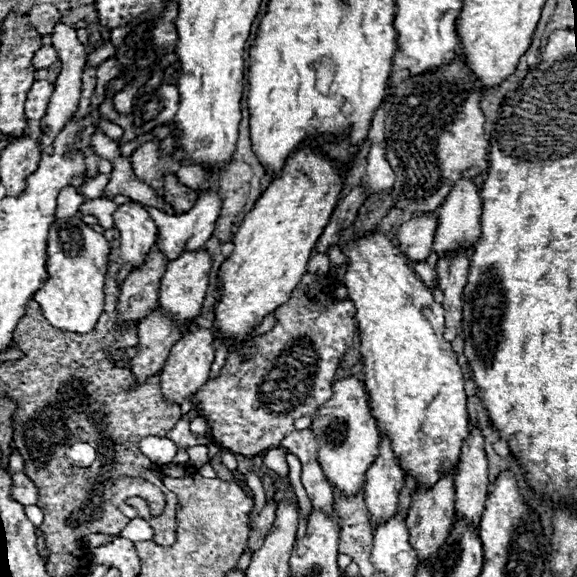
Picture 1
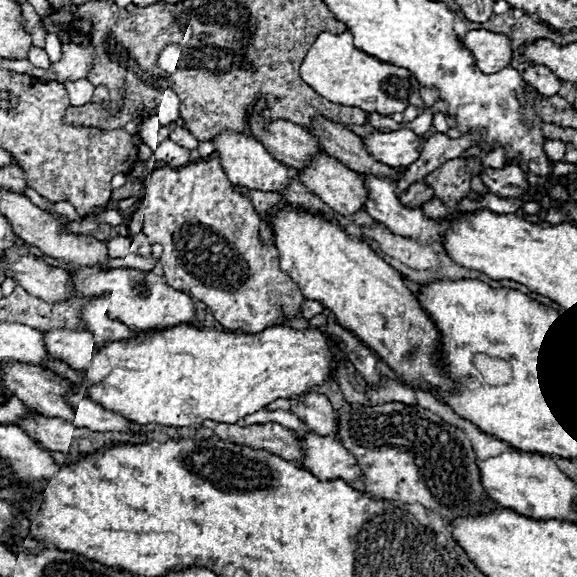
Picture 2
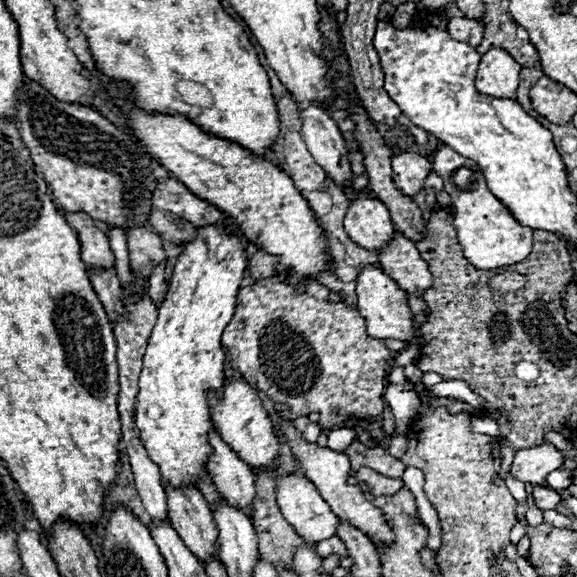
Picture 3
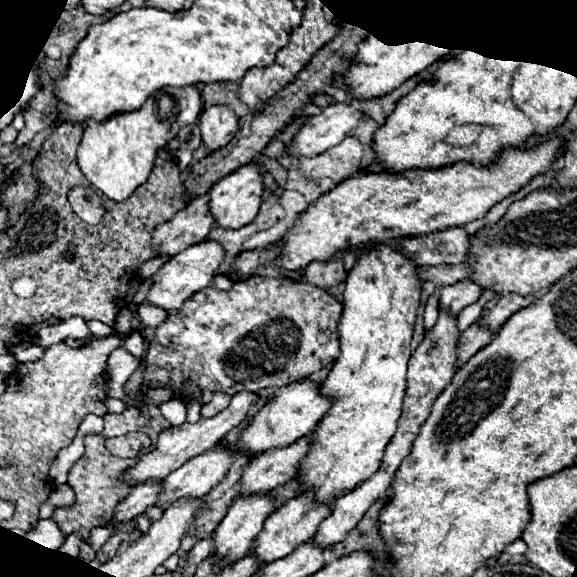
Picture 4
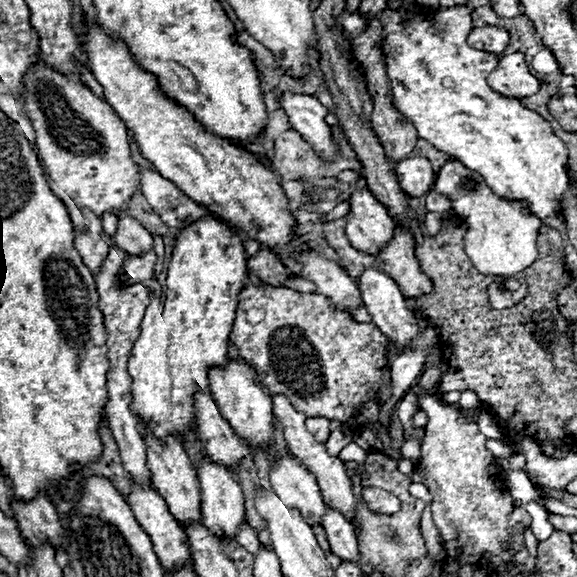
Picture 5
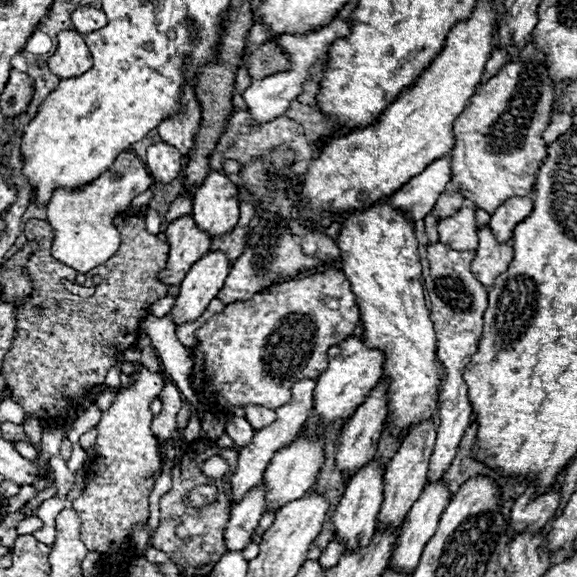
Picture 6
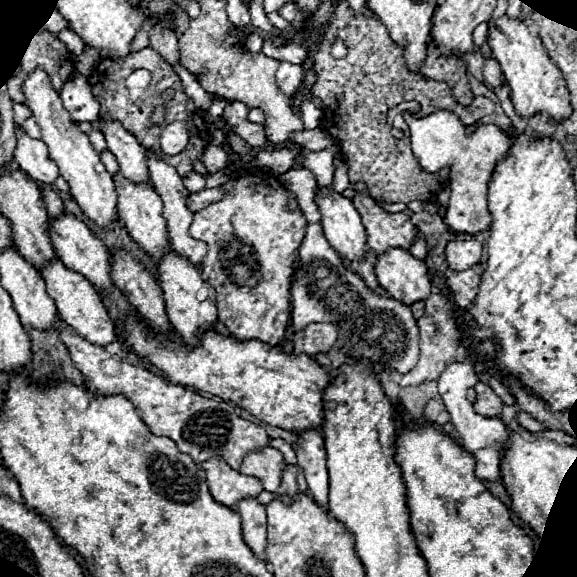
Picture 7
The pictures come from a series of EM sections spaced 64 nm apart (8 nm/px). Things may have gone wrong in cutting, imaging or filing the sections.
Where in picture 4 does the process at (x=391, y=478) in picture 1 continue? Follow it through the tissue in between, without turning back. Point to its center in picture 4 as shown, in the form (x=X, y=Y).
(x=274, y=468)

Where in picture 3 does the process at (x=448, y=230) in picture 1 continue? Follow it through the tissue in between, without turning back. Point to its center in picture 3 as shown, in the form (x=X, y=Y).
(x=95, y=252)

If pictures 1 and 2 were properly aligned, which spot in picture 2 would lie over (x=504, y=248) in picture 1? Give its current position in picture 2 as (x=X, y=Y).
(x=277, y=491)

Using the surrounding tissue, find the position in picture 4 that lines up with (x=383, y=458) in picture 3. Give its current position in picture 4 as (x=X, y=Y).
(x=126, y=420)

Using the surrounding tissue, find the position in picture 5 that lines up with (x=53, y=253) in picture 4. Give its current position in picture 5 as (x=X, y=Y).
(x=524, y=346)

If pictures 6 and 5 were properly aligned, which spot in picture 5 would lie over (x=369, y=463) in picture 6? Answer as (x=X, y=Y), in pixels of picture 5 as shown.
(x=204, y=448)

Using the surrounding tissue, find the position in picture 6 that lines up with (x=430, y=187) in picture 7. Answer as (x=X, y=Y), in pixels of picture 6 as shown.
(x=130, y=224)

